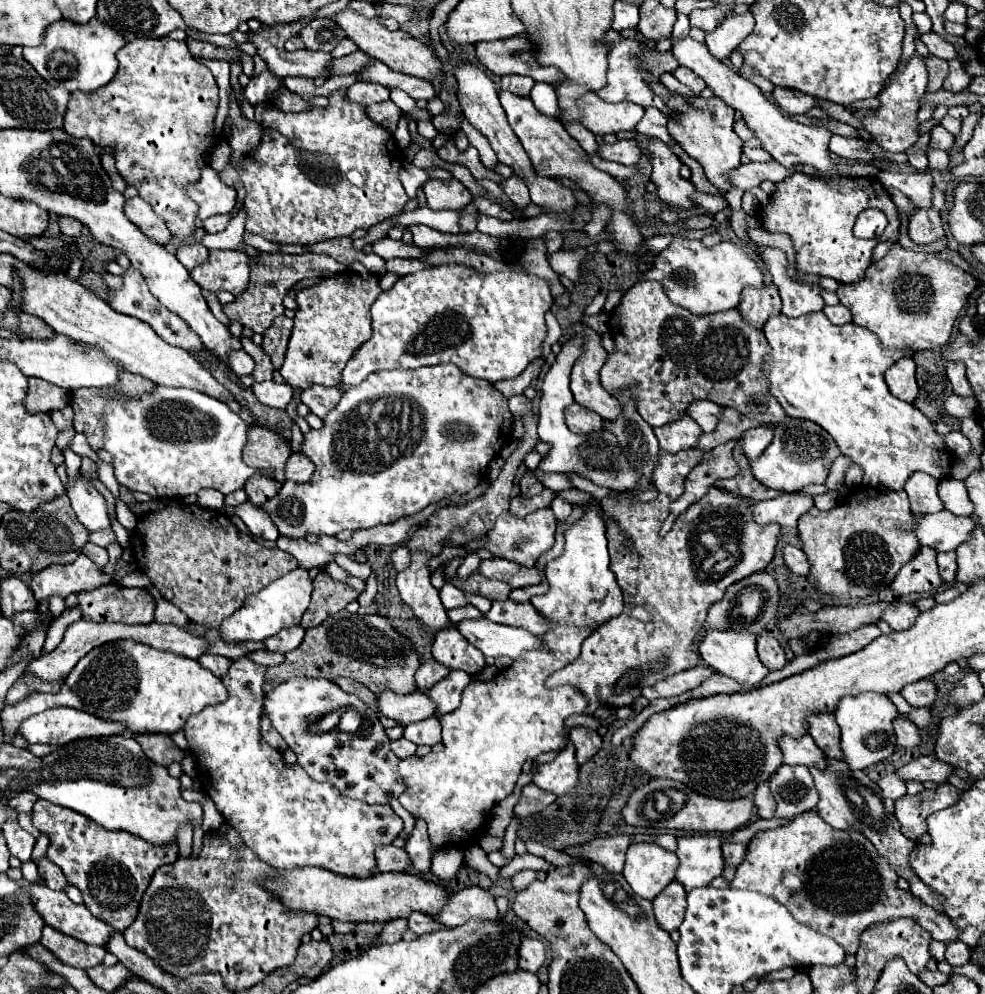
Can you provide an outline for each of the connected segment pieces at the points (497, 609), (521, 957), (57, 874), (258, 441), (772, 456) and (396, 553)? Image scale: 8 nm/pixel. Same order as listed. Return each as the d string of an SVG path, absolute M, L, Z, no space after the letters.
M512 600L494 602L490 612L486 614L486 618L492 622L498 622L498 624L524 628L536 636L540 636L552 628L552 624L548 620L540 618L540 614L534 610L534 606L530 602L524 602L524 604L516 604Z
M522 938L520 952L518 952L518 968L526 972L538 972L544 960L546 960L544 944L536 938Z
M42 856L40 860L36 860L36 866L38 866L38 872L44 876L48 888L52 888L52 890L66 890L68 880L66 880L66 876L62 874L62 870L56 864L48 862L48 858Z
M262 426L248 428L248 442L242 450L242 460L256 470L272 470L276 480L284 482L284 464L290 456L290 446L280 440L274 430Z
M786 418L784 422L776 424L774 440L762 452L762 456L750 466L754 478L764 486L780 492L798 492L808 484L824 484L830 466L838 456L840 456L840 448L826 430L822 430L820 426L808 420Z
M398 546L396 550L392 550L392 564L394 564L396 572L402 572L404 566L410 564L410 552L406 546Z

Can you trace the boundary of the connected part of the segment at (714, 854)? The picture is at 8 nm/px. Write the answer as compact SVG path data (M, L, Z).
M694 834L680 836L676 856L680 858L680 866L676 870L676 880L682 882L686 892L708 886L716 876L722 874L722 840L712 834Z

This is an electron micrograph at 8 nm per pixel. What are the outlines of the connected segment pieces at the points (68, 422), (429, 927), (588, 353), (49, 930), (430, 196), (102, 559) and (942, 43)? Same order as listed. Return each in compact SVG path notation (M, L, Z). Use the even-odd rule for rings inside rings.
M66 406L66 408L60 408L60 410L52 412L52 414L50 414L50 418L52 418L52 422L56 424L56 428L58 428L58 430L64 430L64 428L70 428L70 426L72 426L74 410L72 410L70 406Z
M414 912L410 914L408 918L408 928L416 934L428 934L428 932L436 932L440 928L444 928L440 922L436 922L432 916L426 916L426 914L420 914L420 912Z
M586 326L582 328L582 334L586 338L586 350L584 356L572 368L570 390L580 406L594 410L604 420L616 420L622 412L620 402L616 402L612 394L606 392L600 384L600 368L604 366L608 354L600 346L600 334Z
M44 926L40 944L44 948L48 948L62 964L82 968L82 970L88 970L88 968L100 964L106 954L104 948L78 942L76 938L66 936L66 934L54 930L52 926Z
M456 178L428 180L424 184L424 194L432 210L464 210L464 206L472 202L472 194Z
M88 542L88 544L84 546L82 554L84 554L84 556L88 556L88 558L98 566L98 568L104 568L104 566L108 564L108 552L106 552L104 548L100 548L100 546L96 546L96 544L92 544L92 542Z
M934 32L924 34L922 42L924 42L924 44L926 44L926 48L930 50L930 54L934 54L934 56L938 56L938 58L950 60L950 58L956 58L956 56L958 56L958 54L956 54L956 50L954 50L954 46L952 46L952 44L948 44L944 38L940 38L940 36L938 36L938 34L934 34Z

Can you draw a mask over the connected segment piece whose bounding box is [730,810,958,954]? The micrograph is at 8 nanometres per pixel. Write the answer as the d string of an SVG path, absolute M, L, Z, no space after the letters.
M812 810L796 816L786 826L756 834L730 886L772 896L784 904L798 922L834 938L846 954L856 954L860 934L868 926L896 918L916 920L934 940L946 944L958 940L958 930L944 914L926 906L920 898L914 898L912 892L900 890L896 880L896 872L876 854L868 838L838 836L838 830L832 830L832 826Z

